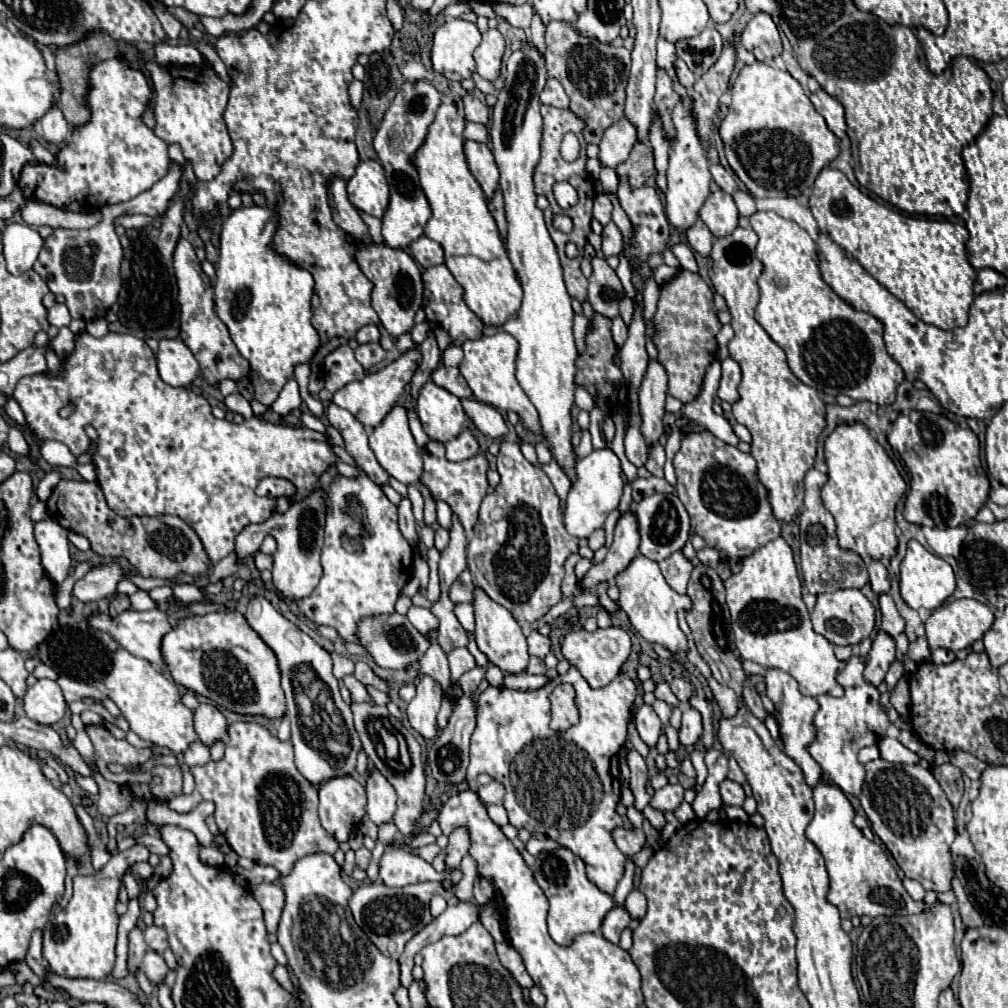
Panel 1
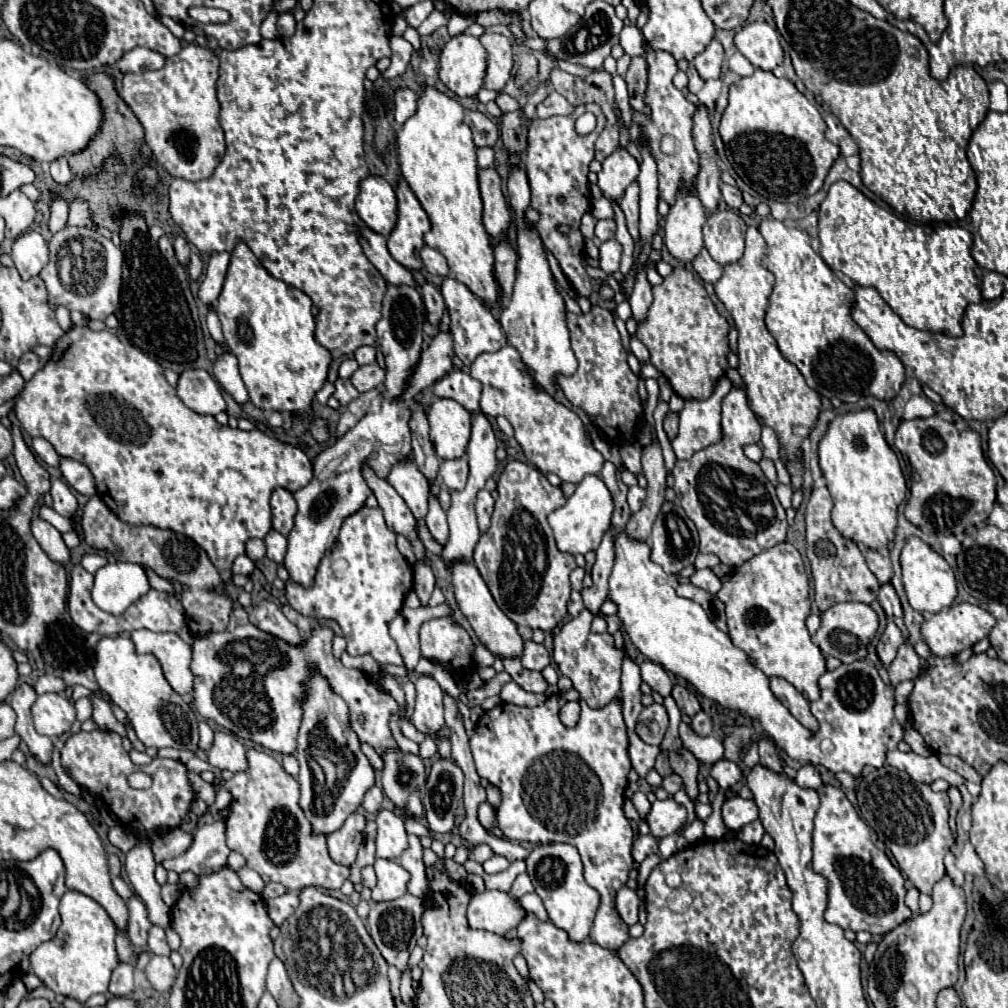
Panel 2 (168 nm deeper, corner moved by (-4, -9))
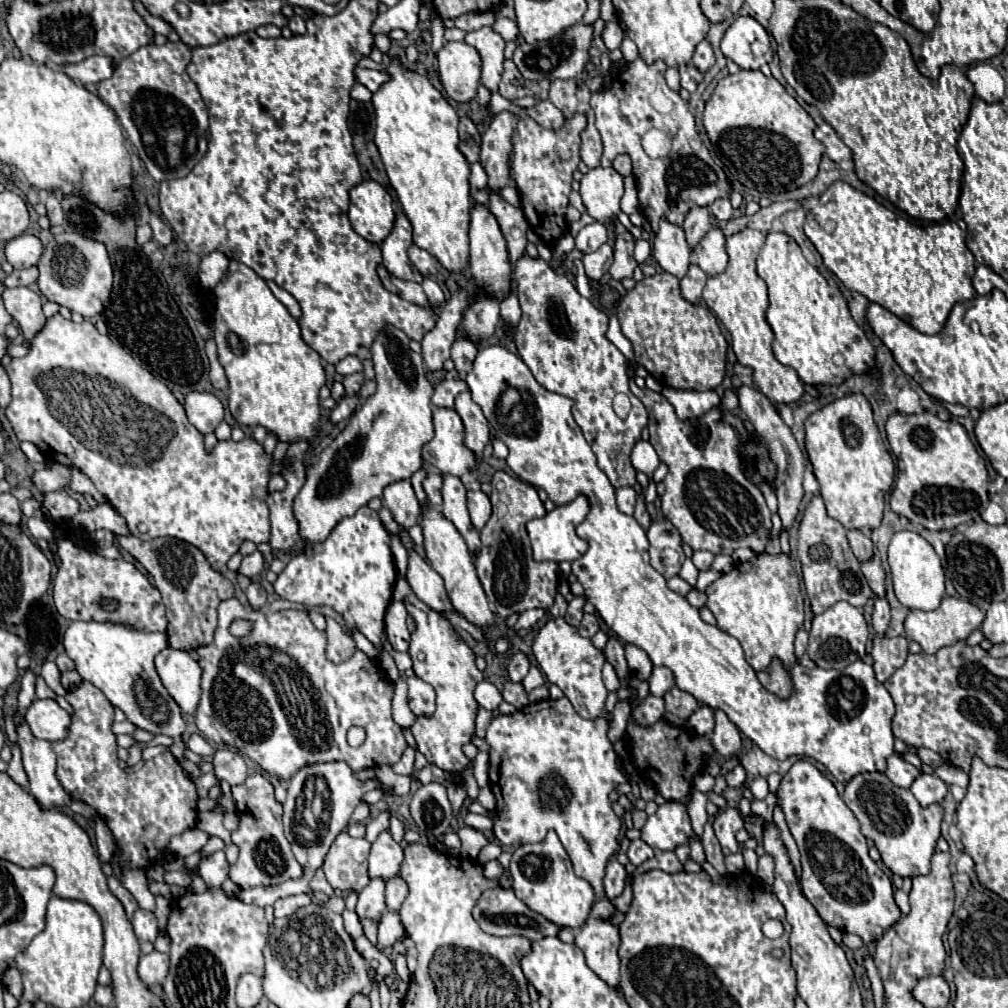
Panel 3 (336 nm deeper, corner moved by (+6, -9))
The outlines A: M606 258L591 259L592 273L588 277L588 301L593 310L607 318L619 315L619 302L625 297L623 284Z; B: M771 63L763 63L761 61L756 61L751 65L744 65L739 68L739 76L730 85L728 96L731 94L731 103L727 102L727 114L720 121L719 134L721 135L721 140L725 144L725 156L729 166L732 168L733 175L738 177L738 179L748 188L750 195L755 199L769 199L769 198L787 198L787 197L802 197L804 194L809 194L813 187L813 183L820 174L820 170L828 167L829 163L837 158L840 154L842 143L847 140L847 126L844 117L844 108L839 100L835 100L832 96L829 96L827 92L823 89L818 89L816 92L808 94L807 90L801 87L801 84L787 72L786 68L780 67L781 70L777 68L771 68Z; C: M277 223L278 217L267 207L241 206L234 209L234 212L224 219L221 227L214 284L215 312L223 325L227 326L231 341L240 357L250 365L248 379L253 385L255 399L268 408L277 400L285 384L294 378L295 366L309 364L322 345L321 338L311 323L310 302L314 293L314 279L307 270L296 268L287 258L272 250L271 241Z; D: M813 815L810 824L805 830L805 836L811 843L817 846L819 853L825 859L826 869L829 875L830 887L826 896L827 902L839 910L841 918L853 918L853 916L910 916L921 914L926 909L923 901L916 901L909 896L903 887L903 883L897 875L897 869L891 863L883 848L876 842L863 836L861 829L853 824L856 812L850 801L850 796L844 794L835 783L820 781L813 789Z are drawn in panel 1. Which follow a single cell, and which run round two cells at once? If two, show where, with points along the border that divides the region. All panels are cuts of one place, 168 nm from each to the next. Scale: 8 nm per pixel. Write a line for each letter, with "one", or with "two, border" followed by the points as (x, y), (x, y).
A: one
B: two, border (808, 94), (808, 99), (814, 109), (822, 117), (827, 128), (841, 143)
C: one
D: one

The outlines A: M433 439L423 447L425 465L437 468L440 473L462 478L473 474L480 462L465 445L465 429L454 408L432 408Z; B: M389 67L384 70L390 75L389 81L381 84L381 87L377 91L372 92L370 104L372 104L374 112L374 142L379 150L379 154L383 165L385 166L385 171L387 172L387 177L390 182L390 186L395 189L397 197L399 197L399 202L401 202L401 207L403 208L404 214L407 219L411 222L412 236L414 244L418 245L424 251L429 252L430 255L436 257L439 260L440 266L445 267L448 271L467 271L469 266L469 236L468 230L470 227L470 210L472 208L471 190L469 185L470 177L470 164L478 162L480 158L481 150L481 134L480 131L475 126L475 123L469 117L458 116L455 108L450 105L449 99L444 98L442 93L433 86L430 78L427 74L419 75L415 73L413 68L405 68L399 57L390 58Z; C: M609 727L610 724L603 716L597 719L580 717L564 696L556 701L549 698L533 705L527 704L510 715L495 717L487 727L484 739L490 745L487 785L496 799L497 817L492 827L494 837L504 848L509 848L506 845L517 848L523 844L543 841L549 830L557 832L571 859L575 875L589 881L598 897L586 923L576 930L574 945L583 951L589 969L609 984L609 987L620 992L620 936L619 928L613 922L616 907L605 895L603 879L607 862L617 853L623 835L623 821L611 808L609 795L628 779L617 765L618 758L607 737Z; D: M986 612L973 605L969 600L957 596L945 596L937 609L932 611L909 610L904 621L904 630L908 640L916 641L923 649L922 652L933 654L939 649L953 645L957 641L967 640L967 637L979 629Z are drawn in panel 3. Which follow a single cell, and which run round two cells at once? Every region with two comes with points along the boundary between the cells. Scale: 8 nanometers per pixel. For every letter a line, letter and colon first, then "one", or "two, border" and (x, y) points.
A: one
B: two, border (460, 118), (457, 124), (457, 147), (470, 163)
C: one
D: one

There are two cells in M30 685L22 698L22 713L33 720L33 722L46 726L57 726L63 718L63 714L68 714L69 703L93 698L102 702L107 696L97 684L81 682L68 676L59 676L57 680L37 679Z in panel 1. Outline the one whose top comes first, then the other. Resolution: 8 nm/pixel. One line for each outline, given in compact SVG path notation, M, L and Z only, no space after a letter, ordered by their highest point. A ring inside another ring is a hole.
M59 676L55 681L59 684L59 688L61 688L61 693L63 693L63 698L67 704L74 703L74 701L82 701L86 697L93 698L99 702L107 698L103 690L101 688L98 690L96 688L98 685L94 683L81 682L68 676Z
M37 679L30 685L22 698L22 713L33 720L33 722L46 726L57 726L68 714L68 705L64 700L63 693L57 681L50 679Z

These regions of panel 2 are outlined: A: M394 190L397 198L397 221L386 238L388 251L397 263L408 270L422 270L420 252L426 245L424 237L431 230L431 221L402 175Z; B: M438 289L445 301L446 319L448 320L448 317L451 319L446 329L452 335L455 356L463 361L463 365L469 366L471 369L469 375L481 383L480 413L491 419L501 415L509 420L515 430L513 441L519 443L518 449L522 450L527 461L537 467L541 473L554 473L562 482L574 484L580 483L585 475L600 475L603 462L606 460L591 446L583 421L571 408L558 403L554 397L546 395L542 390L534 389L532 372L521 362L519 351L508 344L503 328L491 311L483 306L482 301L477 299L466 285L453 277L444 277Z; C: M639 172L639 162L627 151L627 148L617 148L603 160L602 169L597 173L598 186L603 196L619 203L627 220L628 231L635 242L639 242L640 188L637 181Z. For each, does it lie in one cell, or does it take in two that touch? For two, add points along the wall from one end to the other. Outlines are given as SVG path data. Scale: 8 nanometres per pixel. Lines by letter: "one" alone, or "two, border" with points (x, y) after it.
A: one
B: two, border (507, 344), (497, 350), (482, 352), (469, 366)
C: two, border (636, 180), (633, 180), (626, 187), (622, 197), (617, 201)

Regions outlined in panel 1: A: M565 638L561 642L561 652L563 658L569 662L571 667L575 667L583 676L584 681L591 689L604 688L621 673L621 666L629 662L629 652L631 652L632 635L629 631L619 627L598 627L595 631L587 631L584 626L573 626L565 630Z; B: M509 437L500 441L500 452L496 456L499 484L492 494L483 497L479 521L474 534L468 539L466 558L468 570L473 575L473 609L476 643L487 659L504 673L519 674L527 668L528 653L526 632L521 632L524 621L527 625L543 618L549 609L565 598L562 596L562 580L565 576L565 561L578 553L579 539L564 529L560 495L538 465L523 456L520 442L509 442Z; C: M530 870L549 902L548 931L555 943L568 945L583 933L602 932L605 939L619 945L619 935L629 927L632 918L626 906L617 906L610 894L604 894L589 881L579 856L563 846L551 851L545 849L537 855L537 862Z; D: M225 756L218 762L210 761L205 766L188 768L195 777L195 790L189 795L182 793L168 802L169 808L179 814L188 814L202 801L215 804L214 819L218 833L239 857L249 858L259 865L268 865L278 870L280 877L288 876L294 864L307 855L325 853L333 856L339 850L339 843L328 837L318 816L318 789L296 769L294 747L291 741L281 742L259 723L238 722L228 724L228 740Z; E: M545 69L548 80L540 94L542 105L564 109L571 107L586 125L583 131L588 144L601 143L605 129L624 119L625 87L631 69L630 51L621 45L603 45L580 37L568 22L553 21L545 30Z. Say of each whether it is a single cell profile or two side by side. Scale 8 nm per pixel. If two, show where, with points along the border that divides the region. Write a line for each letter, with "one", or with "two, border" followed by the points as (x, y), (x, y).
A: one
B: two, border (474, 585), (478, 585), (492, 599), (500, 603), (521, 625)
C: two, border (615, 905), (602, 919), (600, 931)
D: one
E: two, border (548, 78), (554, 77), (560, 83), (570, 106)

